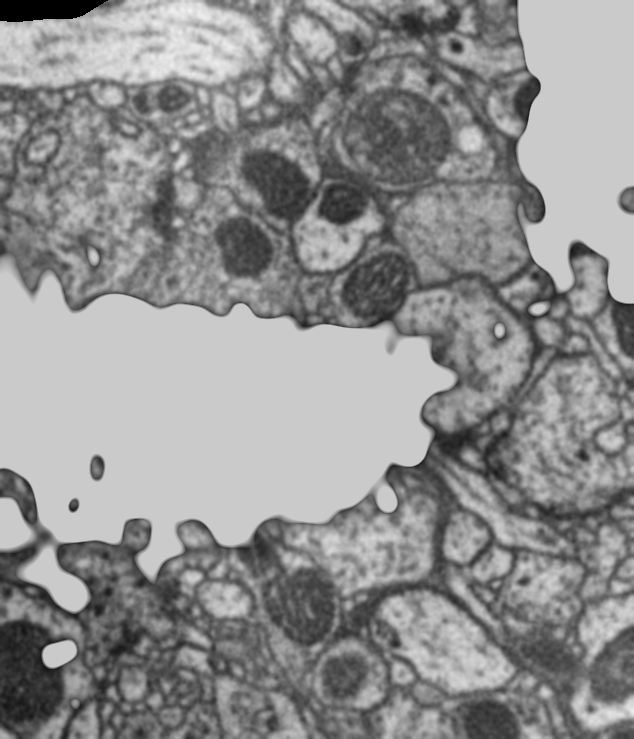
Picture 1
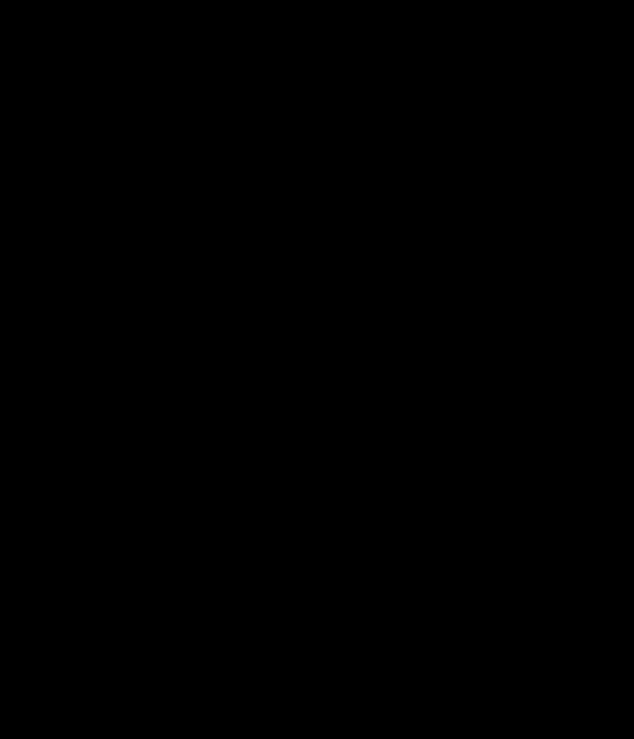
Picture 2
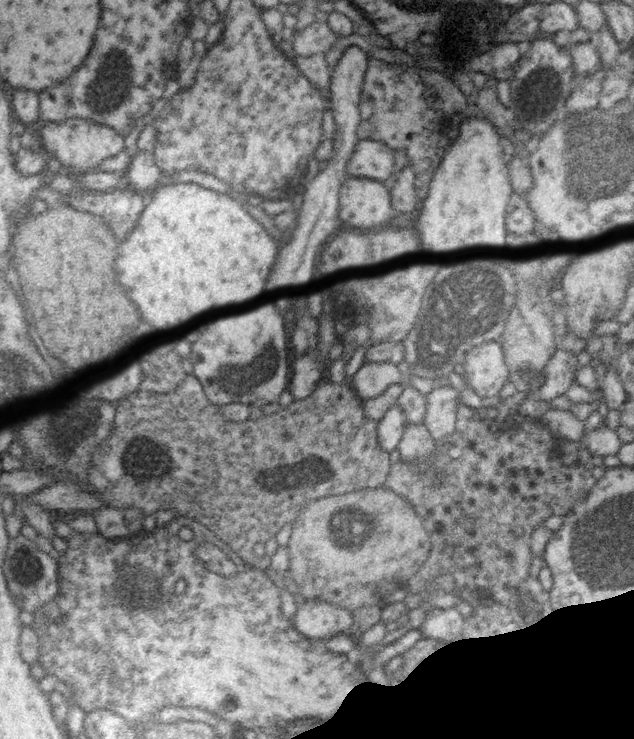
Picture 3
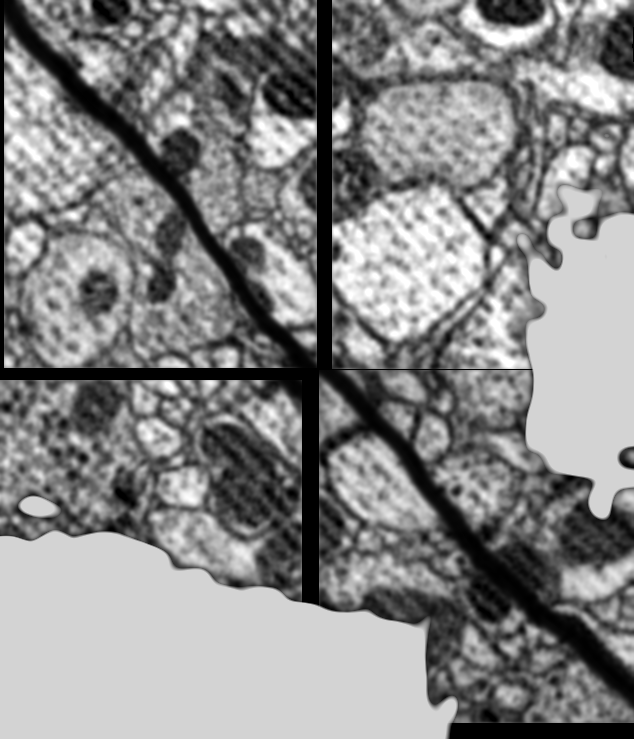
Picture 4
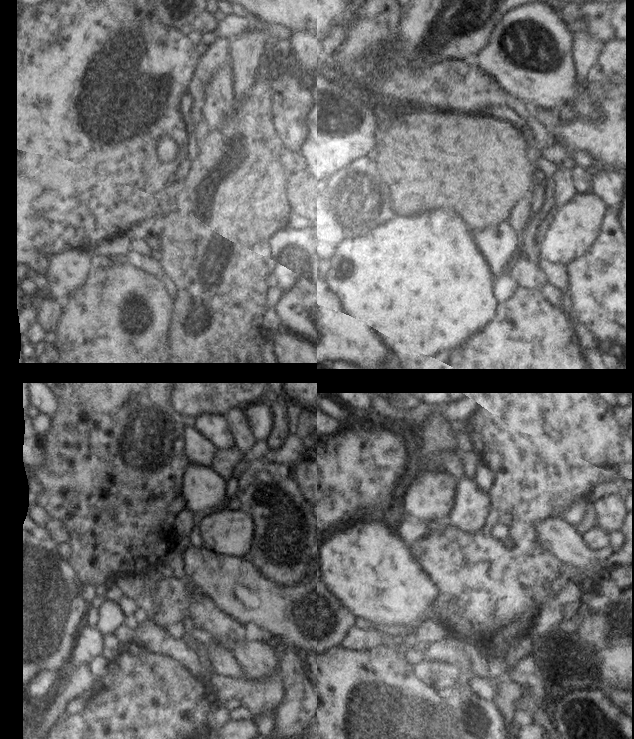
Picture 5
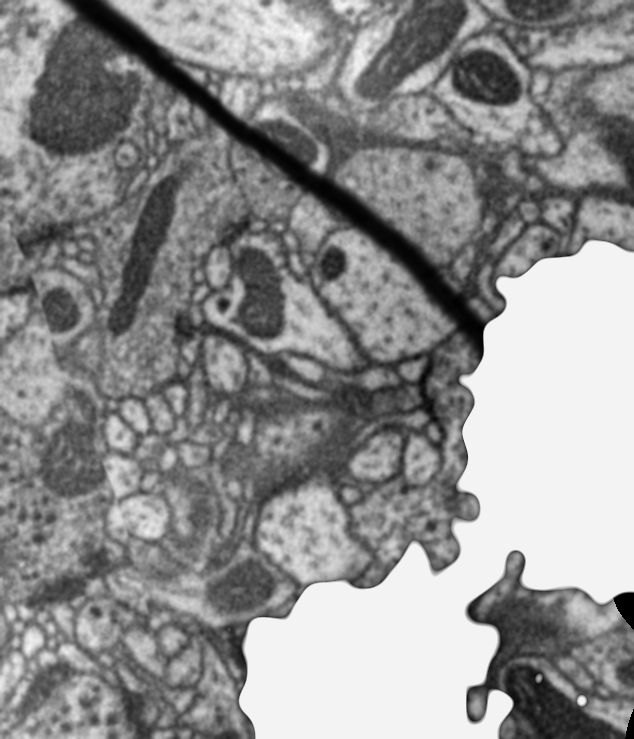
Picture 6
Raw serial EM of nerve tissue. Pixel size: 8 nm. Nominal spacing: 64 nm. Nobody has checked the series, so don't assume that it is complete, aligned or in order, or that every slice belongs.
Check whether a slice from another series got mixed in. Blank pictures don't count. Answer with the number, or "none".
none

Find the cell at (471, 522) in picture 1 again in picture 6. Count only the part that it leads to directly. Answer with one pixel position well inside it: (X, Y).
(376, 460)

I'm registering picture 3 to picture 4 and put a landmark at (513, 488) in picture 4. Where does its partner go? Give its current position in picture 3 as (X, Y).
(386, 66)

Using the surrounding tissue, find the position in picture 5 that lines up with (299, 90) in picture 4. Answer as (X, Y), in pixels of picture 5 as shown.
(330, 111)

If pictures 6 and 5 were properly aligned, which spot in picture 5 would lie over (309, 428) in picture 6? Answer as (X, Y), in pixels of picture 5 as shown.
(364, 461)

